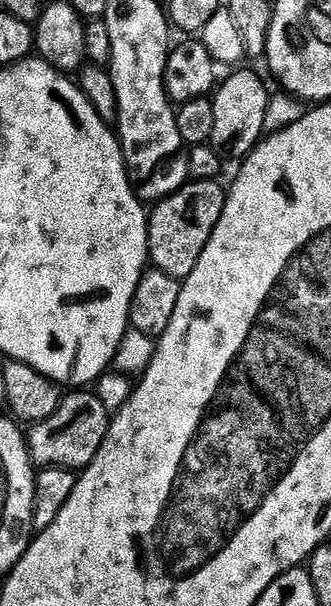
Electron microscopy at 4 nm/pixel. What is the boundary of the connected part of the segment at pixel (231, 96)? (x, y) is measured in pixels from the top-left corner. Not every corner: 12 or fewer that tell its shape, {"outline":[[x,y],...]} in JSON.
{"outline":[[237,69],[211,99],[210,145],[243,160],[265,137],[270,89]]}

